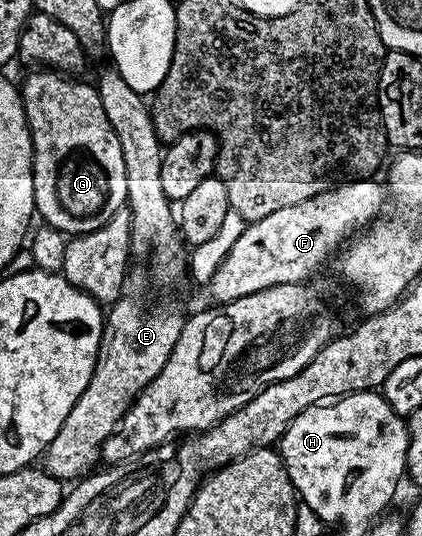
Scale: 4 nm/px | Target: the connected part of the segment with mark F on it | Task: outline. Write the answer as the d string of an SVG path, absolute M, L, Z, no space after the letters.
M352 178L344 182L348 184L329 187L306 202L298 202L298 206L286 206L283 210L274 210L274 214L266 214L266 218L251 221L214 274L210 291L215 303L228 304L279 284L311 281L311 276L331 258L332 251L334 256L349 237L367 229L381 215L386 188L378 181Z

